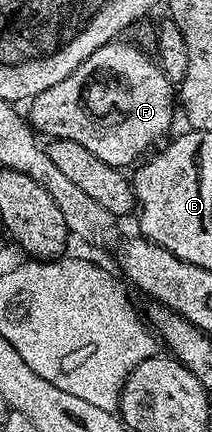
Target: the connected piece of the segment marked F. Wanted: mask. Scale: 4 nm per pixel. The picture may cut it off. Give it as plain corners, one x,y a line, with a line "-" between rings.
117,40
94,51
68,78
34,96
29,108
26,120
35,133
43,137
46,135
52,140
76,141
102,162
126,168
130,163
133,165
148,146
169,130
174,112
176,116
176,94
174,86
164,77
163,71
151,55
149,57
140,49
124,43
124,40

